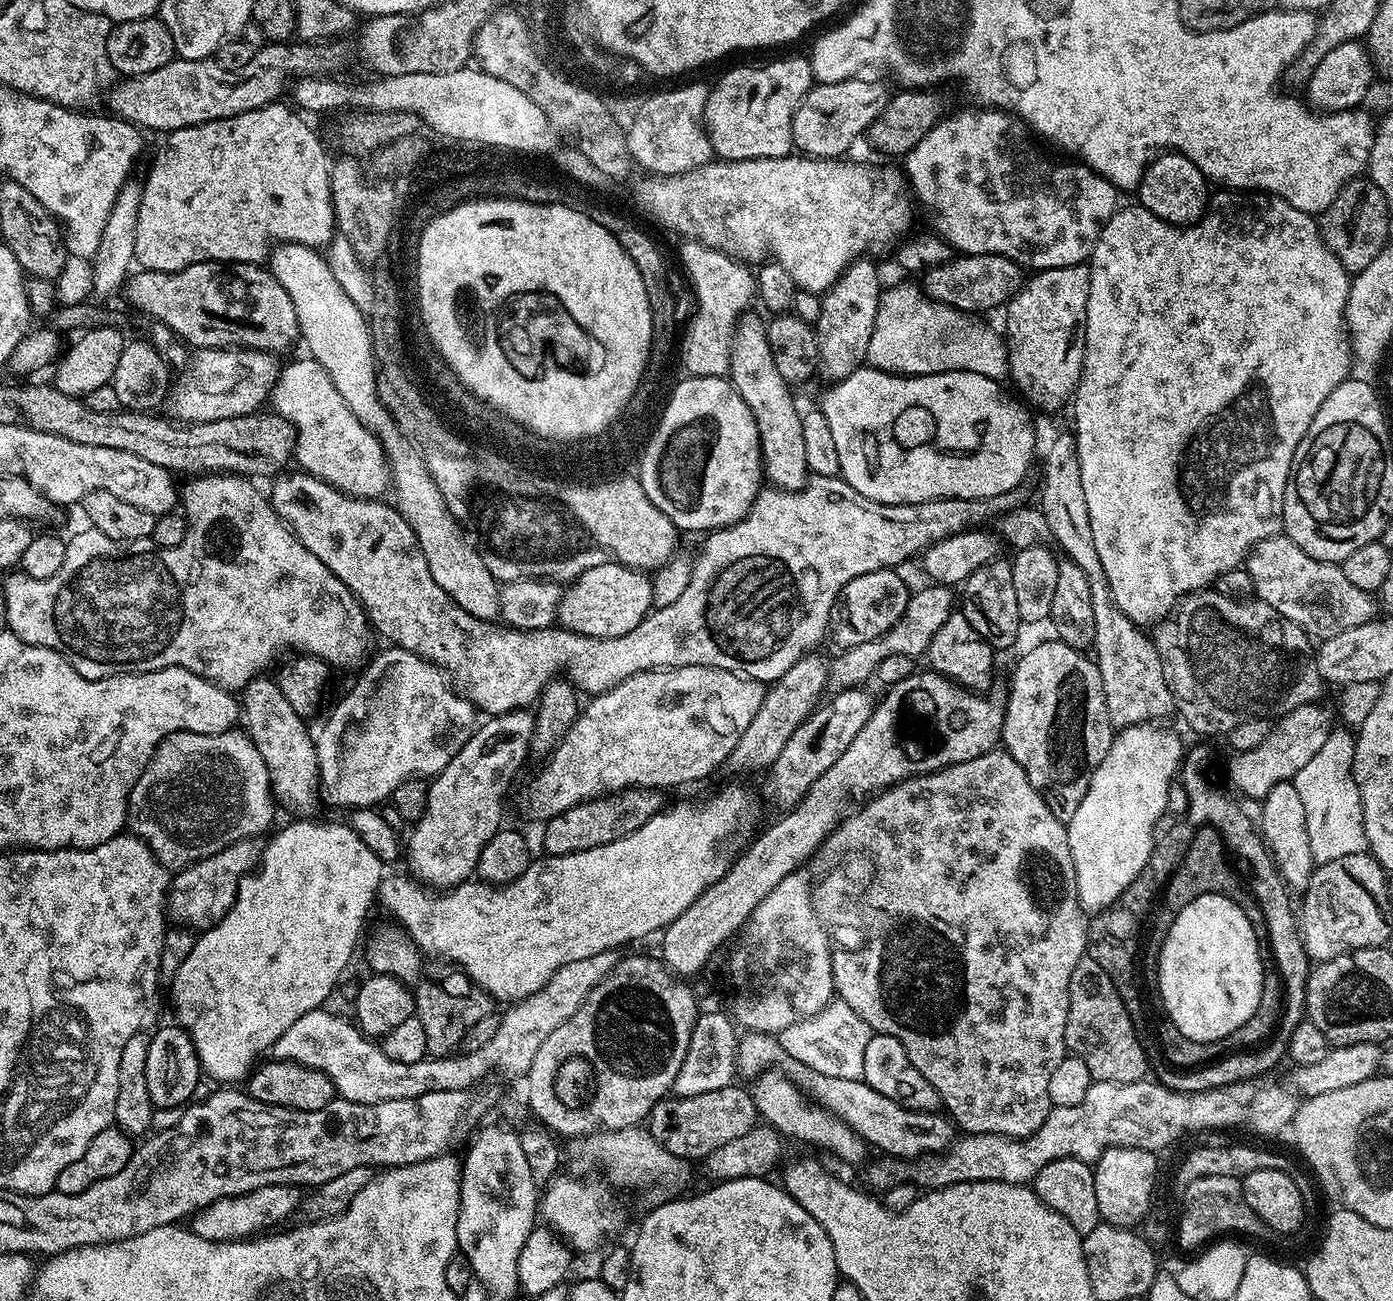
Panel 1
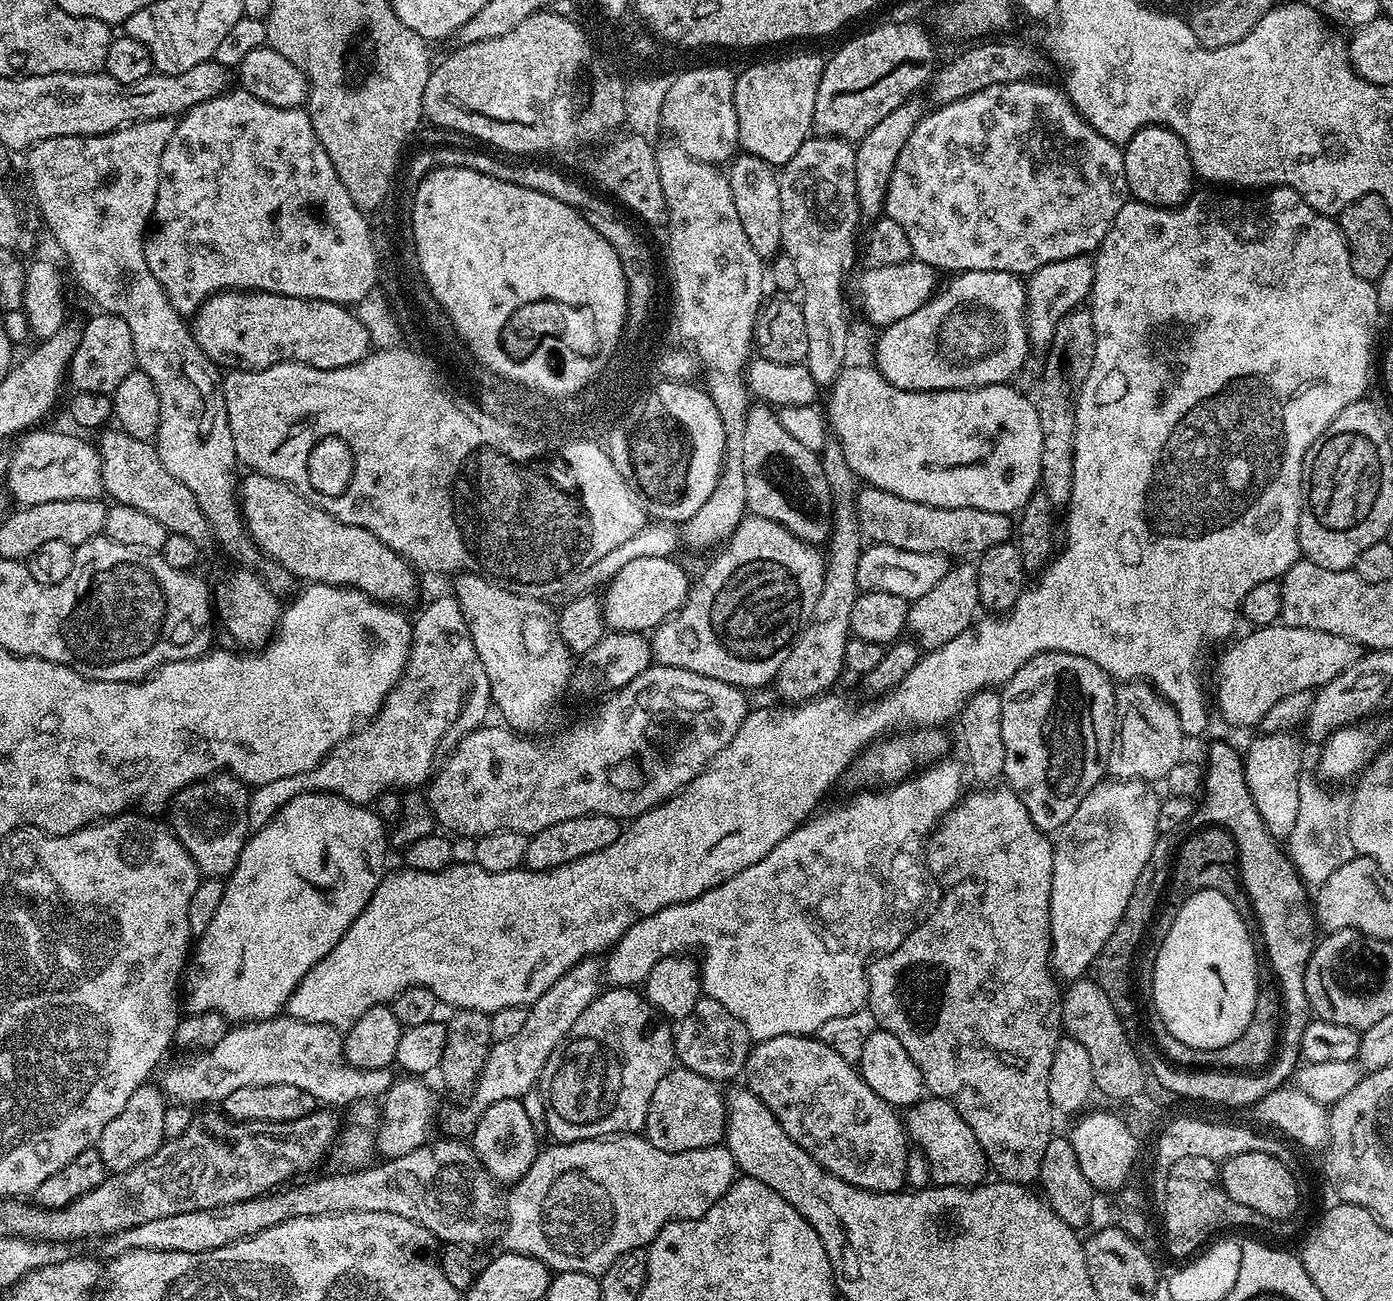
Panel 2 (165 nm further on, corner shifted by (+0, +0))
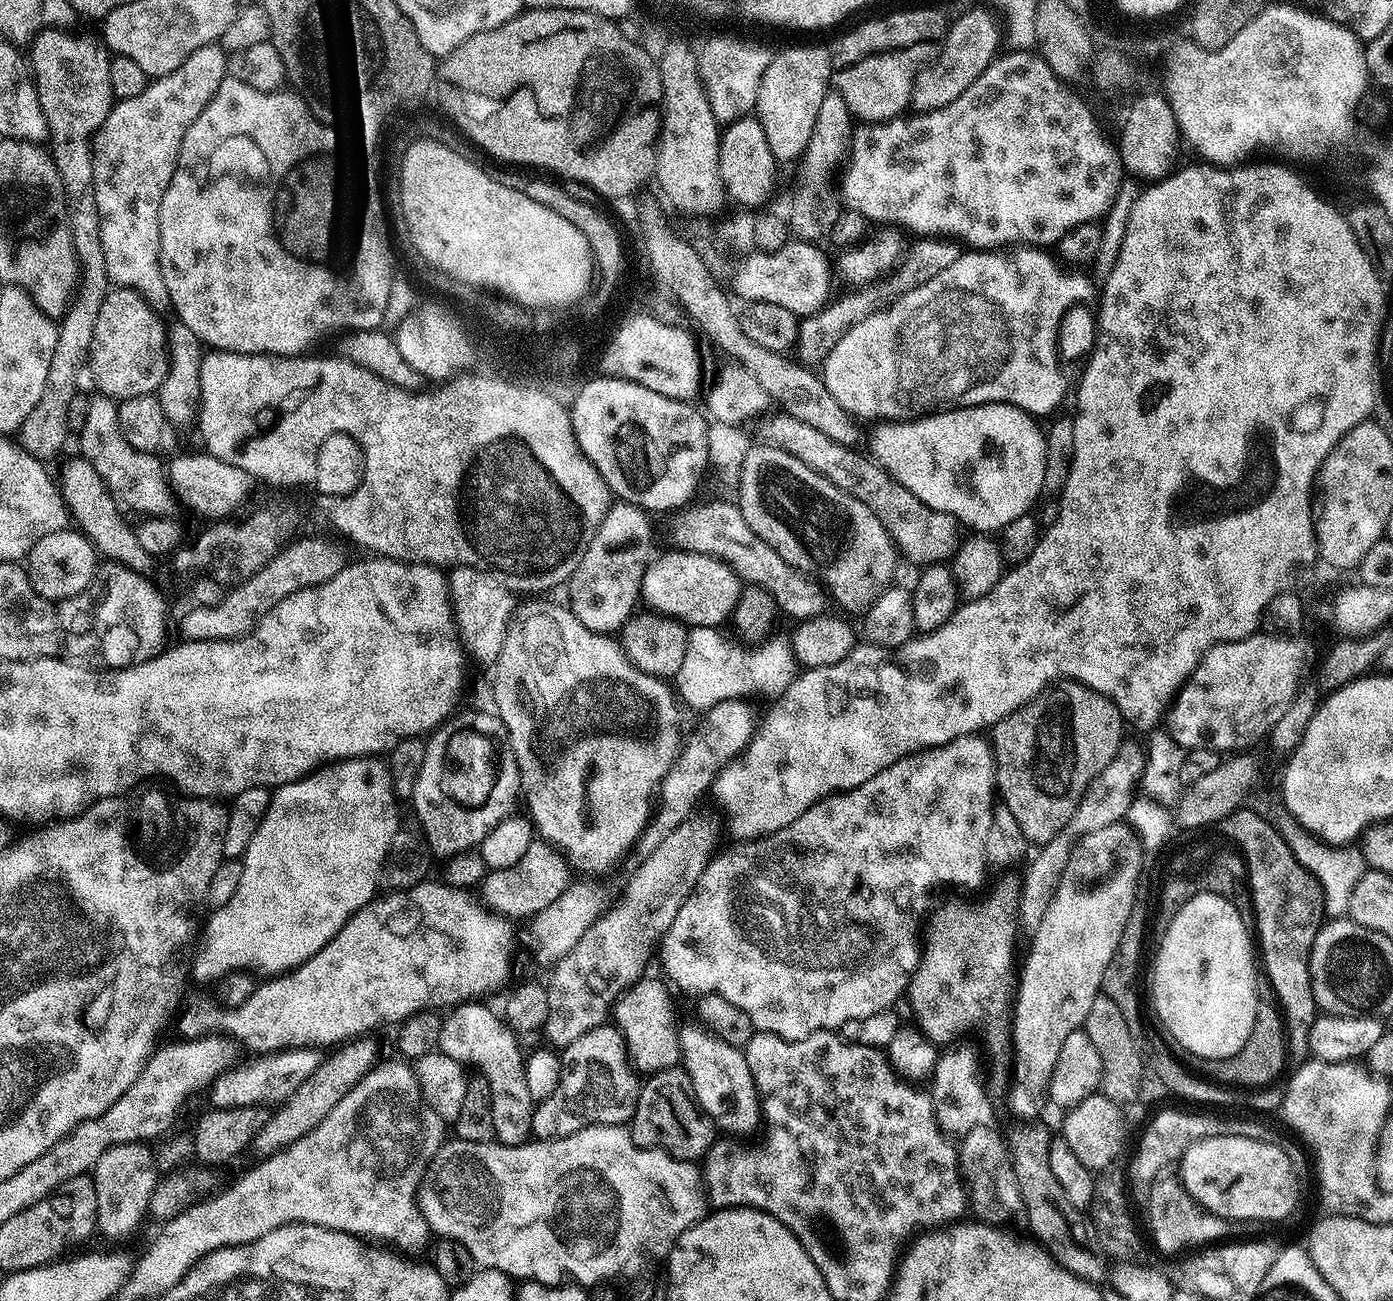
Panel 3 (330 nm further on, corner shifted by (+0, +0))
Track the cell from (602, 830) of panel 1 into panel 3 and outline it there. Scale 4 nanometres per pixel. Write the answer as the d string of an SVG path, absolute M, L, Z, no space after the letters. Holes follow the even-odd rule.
M539 838L533 839L532 845L526 849L526 854L522 854L519 862L514 862L514 866L506 866L506 870L491 870L484 878L482 885L482 900L494 912L517 918L525 916L531 918L537 916L562 890L566 890L570 883L570 865L564 858L563 852L559 848L548 843L547 840Z

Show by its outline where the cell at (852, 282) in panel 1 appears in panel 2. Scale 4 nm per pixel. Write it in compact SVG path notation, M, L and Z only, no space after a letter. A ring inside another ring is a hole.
M909 98L903 100L870 134L866 134L855 145L856 157L854 158L854 182L858 194L860 215L864 220L872 222L884 212L884 199L890 186L890 178L894 174L894 166L898 162L898 154L902 154L902 146L914 134L918 122L924 119L926 108L919 104L919 99Z

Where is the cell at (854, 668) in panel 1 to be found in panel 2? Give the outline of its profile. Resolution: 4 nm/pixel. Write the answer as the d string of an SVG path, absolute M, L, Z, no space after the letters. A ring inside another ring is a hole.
M956 562L949 567L946 578L942 578L942 582L934 586L934 590L929 590L922 594L922 598L911 601L907 631L921 649L931 650L950 642L950 638L958 638L958 634L969 631L980 611L976 564Z

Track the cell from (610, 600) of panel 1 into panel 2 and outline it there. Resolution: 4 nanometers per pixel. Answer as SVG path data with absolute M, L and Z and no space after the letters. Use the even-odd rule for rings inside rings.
M638 558L622 566L618 574L603 589L602 615L605 625L613 632L651 633L670 616L676 615L688 601L690 576L676 565L675 559Z

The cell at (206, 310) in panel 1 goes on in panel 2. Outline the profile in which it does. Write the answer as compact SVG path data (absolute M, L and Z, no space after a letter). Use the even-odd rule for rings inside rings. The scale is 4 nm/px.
M218 292L194 313L190 329L200 349L224 370L286 363L334 370L357 364L373 347L367 327L345 305L273 292Z

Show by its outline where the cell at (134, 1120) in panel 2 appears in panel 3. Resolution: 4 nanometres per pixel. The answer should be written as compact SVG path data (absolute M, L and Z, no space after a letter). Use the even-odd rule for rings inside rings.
M147 1143L119 1144L102 1158L92 1168L90 1173L94 1182L94 1198L98 1198L96 1211L96 1227L99 1235L110 1236L114 1240L134 1231L148 1211L148 1202L156 1189L158 1167L153 1149Z

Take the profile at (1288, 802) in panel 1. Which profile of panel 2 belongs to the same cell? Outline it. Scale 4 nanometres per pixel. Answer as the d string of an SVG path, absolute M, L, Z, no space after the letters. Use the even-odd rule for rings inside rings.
M1290 732L1260 734L1257 737L1257 740L1249 742L1248 753L1245 751L1242 756L1246 786L1250 786L1254 806L1258 806L1258 814L1262 814L1262 822L1269 834L1287 838L1298 819L1298 786L1302 775L1300 744Z

